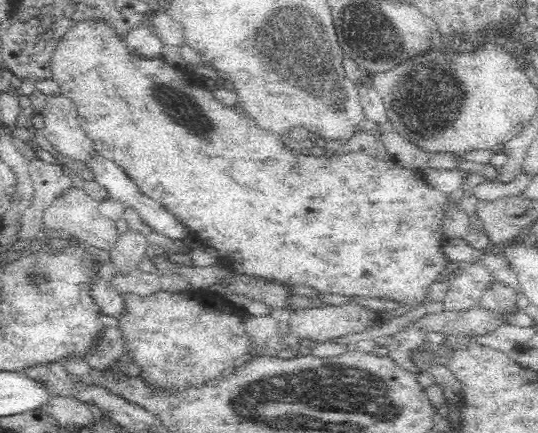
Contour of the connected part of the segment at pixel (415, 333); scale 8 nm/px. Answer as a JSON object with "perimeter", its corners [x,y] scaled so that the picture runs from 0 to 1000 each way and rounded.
{"perimeter":[[[770,748],[730,776],[704,778],[701,799],[717,801],[723,808],[721,824],[745,852],[757,857],[762,815],[779,797],[786,797],[790,783],[790,764]]]}

